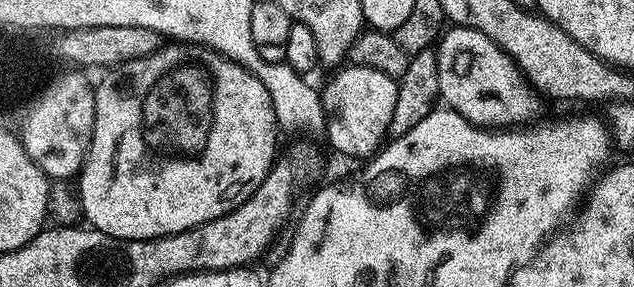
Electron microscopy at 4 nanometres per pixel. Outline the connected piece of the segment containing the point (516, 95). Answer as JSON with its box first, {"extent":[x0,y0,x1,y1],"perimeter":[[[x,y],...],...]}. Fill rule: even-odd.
{"extent":[435,27,541,130],"perimeter":[[[449,27],[439,37],[435,54],[438,58],[440,100],[452,111],[462,114],[462,118],[469,120],[472,125],[485,130],[512,130],[535,121],[532,119],[540,112],[541,97],[524,77],[516,61],[510,59],[494,42],[490,42],[486,34],[469,28]]]}

